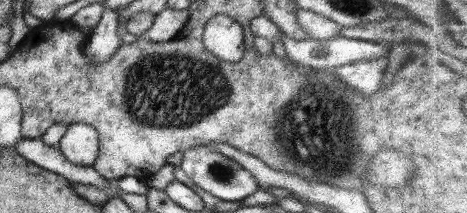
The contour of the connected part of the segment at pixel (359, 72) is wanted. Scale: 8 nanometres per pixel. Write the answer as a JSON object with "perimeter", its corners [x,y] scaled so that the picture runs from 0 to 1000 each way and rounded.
{"perimeter":[[[805,268],[724,310],[709,333],[769,446],[784,451],[814,413],[827,315],[829,268]]]}

